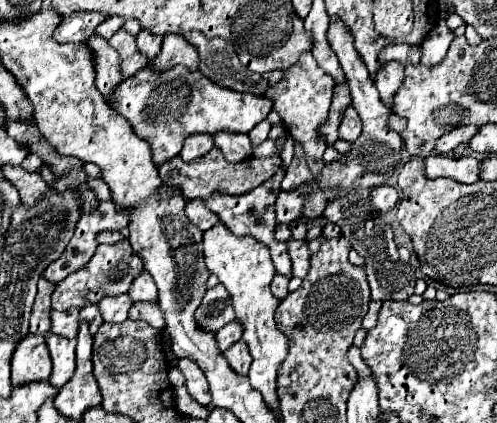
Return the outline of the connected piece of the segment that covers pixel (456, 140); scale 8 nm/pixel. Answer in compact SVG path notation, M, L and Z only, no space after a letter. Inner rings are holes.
M464 125L464 127L456 127L456 129L452 129L450 133L446 133L444 137L440 137L438 139L438 143L436 143L436 153L440 153L440 155L446 155L446 153L450 153L454 147L458 147L460 143L470 143L470 139L478 133L478 129L480 127L474 127L474 125Z

